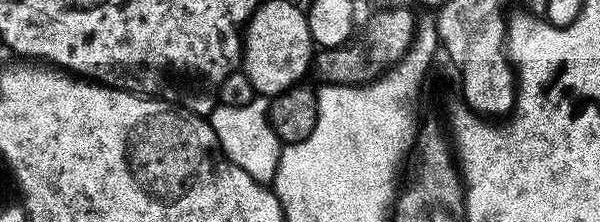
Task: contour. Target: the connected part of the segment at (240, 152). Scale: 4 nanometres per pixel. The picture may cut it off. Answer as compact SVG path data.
M257 96L250 104L242 104L242 108L216 105L210 111L210 121L220 151L231 160L246 176L261 184L272 184L276 181L282 143L268 120L269 99Z

